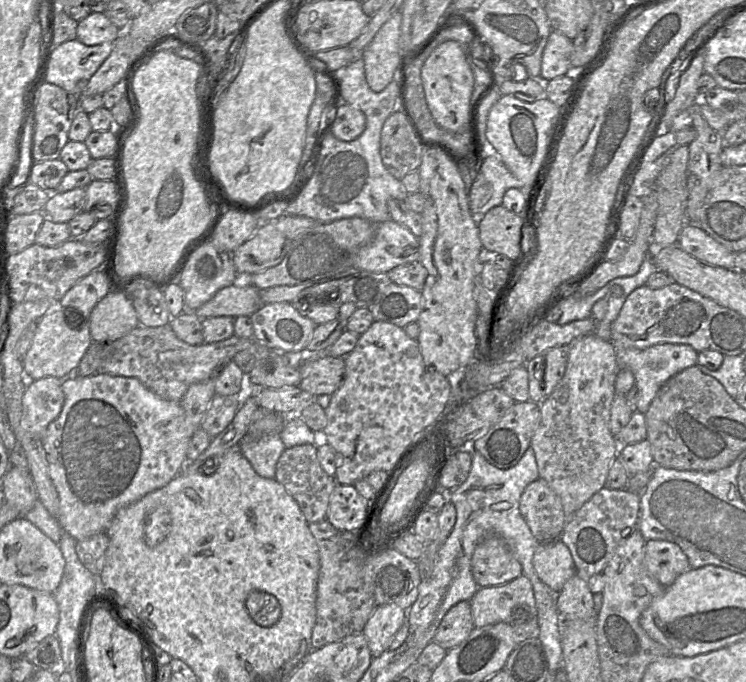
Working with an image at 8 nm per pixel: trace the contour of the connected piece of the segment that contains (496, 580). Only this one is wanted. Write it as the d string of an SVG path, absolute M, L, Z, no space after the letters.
M488 535L476 546L471 572L479 588L508 583L522 575L522 565L500 535Z

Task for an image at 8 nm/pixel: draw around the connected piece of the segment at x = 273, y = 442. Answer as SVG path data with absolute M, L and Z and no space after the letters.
M245 434L238 443L238 449L258 475L274 479L276 464L286 448L280 434L267 434L260 438Z

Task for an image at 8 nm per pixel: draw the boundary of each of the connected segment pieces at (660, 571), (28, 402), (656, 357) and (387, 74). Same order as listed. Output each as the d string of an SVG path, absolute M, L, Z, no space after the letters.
M649 540L644 546L644 563L648 573L663 587L690 569L682 549L665 540Z
M56 377L28 380L22 398L22 427L33 434L43 434L57 418L64 404L64 393Z
M664 343L645 349L616 349L616 360L619 370L628 369L633 373L638 389L637 411L645 414L656 393L667 380L682 370L698 364L698 352L690 345Z
M401 11L395 12L378 30L361 53L365 76L373 92L383 91L395 79L400 60Z

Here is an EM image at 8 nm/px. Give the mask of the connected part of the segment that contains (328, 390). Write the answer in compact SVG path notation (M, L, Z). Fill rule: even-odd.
M326 356L322 359L302 363L299 367L299 387L314 396L332 395L340 386L345 361L342 357Z

